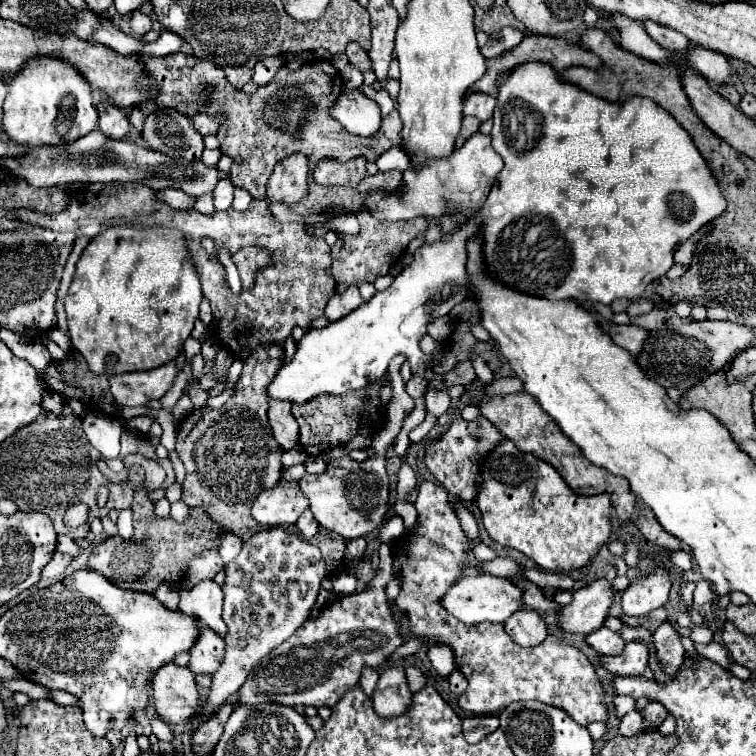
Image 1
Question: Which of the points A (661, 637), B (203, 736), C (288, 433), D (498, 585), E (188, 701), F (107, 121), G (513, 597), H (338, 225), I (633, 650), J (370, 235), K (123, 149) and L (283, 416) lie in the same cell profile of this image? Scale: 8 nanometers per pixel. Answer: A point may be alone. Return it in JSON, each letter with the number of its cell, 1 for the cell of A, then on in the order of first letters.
{"A":1,"B":2,"C":3,"D":4,"E":5,"F":6,"G":4,"H":7,"I":8,"J":9,"K":10,"L":3}

